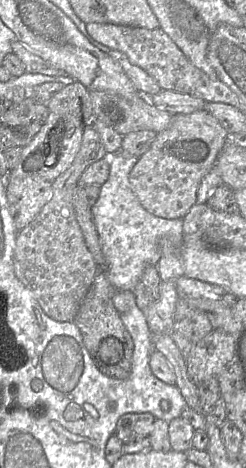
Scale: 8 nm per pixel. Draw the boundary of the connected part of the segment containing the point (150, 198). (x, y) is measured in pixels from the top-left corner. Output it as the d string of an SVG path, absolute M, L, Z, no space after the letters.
M205 110L172 115L169 126L157 133L151 148L129 174L129 182L140 204L150 214L164 219L183 219L196 204L203 177L215 166L229 134Z

